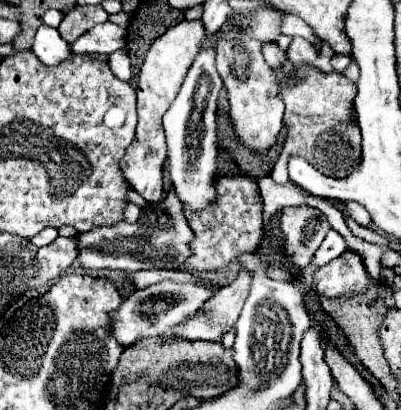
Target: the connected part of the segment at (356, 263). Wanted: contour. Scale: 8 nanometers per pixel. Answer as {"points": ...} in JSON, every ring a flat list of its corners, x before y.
{"points":[[344,251,324,267,316,267,312,275,316,275,316,291,328,299,332,295,362,295,372,285,362,257,354,251]]}

